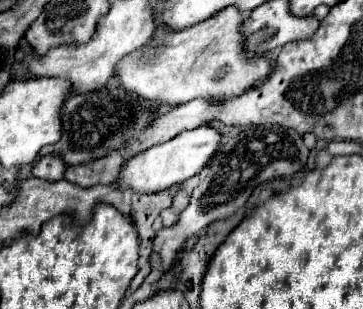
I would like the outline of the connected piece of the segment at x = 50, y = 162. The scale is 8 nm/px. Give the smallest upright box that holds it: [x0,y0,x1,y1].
[34,154,66,180]

